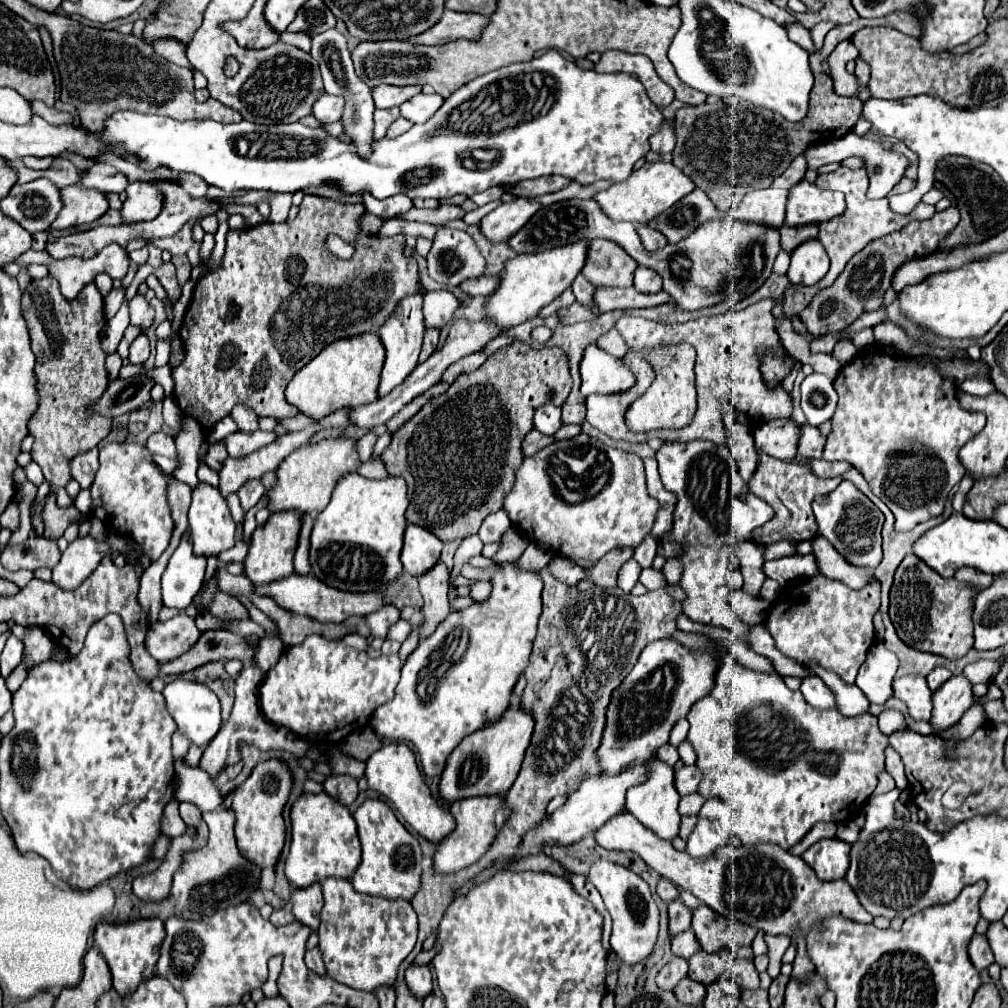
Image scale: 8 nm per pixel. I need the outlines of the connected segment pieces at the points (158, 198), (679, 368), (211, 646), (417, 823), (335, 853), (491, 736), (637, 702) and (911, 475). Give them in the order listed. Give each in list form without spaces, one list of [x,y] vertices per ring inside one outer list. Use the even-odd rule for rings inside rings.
[[[130,183],[126,193],[128,193],[128,199],[124,201],[124,207],[120,213],[128,223],[152,221],[162,211],[162,205],[166,199],[162,191],[158,191],[154,185],[148,185],[148,183]]]
[[[686,343],[678,345],[662,345],[646,349],[646,359],[656,373],[656,389],[652,395],[642,395],[628,411],[626,411],[626,425],[630,431],[650,431],[650,429],[678,429],[686,427],[696,409],[696,389],[694,389],[694,347]]]
[[[208,631],[182,657],[172,659],[168,663],[162,663],[160,677],[180,675],[180,673],[192,671],[200,665],[212,663],[212,661],[228,661],[228,659],[254,661],[256,645],[258,645],[256,641],[250,643],[244,637],[238,637],[230,631]]]
[[[392,743],[376,751],[366,761],[366,779],[368,779],[370,789],[376,789],[380,795],[384,795],[396,807],[396,811],[406,819],[406,823],[430,843],[438,845],[446,835],[454,831],[456,827],[454,817],[444,807],[440,807],[438,801],[432,797],[428,785],[424,783],[424,777],[418,771],[414,753],[406,745]]]
[[[304,793],[290,811],[292,819],[292,843],[286,859],[286,879],[298,889],[320,883],[326,877],[352,879],[360,865],[360,841],[356,833],[356,821],[350,811],[328,797],[326,793]]]
[[[510,705],[500,719],[490,721],[490,725],[464,737],[462,743],[452,751],[442,773],[440,795],[452,803],[452,801],[474,797],[474,795],[508,793],[508,789],[514,785],[518,777],[520,765],[524,761],[524,753],[530,747],[532,731],[534,731],[532,713],[528,709]]]
[[[658,639],[644,647],[632,673],[614,691],[608,709],[604,741],[598,749],[604,773],[620,773],[630,765],[648,761],[658,747],[668,743],[674,723],[688,715],[690,707],[714,687],[718,655],[706,649],[688,649],[676,639]]]
[[[878,347],[860,349],[834,379],[834,389],[838,393],[838,405],[830,419],[832,433],[828,435],[824,447],[824,459],[848,461],[854,465],[868,481],[872,493],[894,513],[898,531],[908,531],[922,521],[938,517],[944,509],[948,493],[966,473],[958,459],[958,449],[970,441],[982,425],[986,425],[986,417],[960,407],[958,385],[938,371],[932,357],[916,361],[914,357]]]

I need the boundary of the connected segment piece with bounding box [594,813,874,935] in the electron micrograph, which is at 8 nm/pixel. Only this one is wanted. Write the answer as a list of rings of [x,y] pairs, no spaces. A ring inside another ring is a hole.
[[[620,813],[612,817],[602,829],[596,831],[596,843],[608,851],[632,851],[638,853],[646,865],[650,865],[660,877],[672,881],[674,885],[688,889],[694,897],[698,897],[712,911],[748,923],[770,935],[792,935],[800,929],[806,935],[806,925],[814,921],[814,917],[830,917],[842,915],[856,923],[872,923],[874,917],[866,913],[854,897],[846,879],[838,881],[818,881],[814,871],[802,861],[802,857],[790,855],[786,849],[772,843],[756,843],[752,847],[734,847],[726,845],[718,849],[714,855],[704,859],[692,859],[688,853],[680,853],[668,841],[658,841],[654,833],[642,829],[642,823],[630,813]],[[748,899],[748,913],[746,913]]]

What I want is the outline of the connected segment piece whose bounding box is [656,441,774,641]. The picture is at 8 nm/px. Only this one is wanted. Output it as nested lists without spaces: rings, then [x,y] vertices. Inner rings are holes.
[[[712,441],[664,443],[656,453],[656,461],[664,487],[678,497],[678,505],[674,511],[674,529],[664,539],[688,543],[688,549],[682,555],[686,571],[680,581],[682,589],[688,595],[688,599],[682,603],[684,613],[692,621],[726,627],[740,641],[748,641],[750,625],[742,623],[728,603],[728,597],[732,593],[732,589],[726,585],[728,557],[732,555],[732,545],[750,539],[756,527],[774,517],[774,511],[762,499],[748,493],[726,445],[716,445]],[[714,473],[730,473],[730,495],[728,491],[718,493],[714,489]]]

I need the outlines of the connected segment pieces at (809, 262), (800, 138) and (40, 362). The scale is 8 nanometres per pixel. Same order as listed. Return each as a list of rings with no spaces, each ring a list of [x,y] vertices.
[[[810,239],[790,255],[790,269],[786,275],[792,285],[812,287],[828,273],[828,269],[830,261],[826,257],[826,251],[822,249],[822,243]]]
[[[895,11],[890,15],[877,19],[859,18],[849,24],[839,25],[831,29],[825,37],[824,45],[818,53],[812,53],[812,75],[814,75],[814,87],[810,93],[810,105],[808,105],[808,113],[802,121],[792,123],[786,121],[784,117],[780,117],[778,113],[764,109],[764,107],[756,107],[750,103],[702,103],[698,107],[682,107],[676,111],[674,123],[676,123],[676,149],[672,151],[672,157],[676,157],[676,167],[680,167],[694,183],[696,187],[700,187],[708,199],[720,209],[720,211],[730,211],[734,209],[734,205],[738,205],[738,201],[750,191],[750,189],[764,189],[770,187],[772,181],[782,175],[786,171],[786,167],[792,163],[794,157],[798,157],[800,153],[804,153],[804,149],[812,143],[828,143],[834,141],[838,137],[844,137],[858,121],[858,111],[862,111],[862,101],[858,99],[848,99],[848,97],[840,97],[834,93],[834,83],[832,79],[824,73],[822,63],[824,59],[832,53],[838,43],[844,39],[849,39],[855,32],[863,27],[890,26],[904,34],[918,38],[922,34],[921,24],[917,18],[903,11]]]
[[[44,277],[24,289],[22,315],[28,323],[32,351],[36,355],[34,373],[38,389],[38,409],[28,421],[28,433],[34,437],[30,455],[42,467],[52,489],[58,491],[72,479],[70,461],[78,453],[94,449],[112,431],[112,417],[88,411],[108,387],[104,369],[106,353],[100,347],[100,335],[106,327],[104,303],[96,285],[86,285],[80,297],[66,301],[60,295],[56,279]]]

